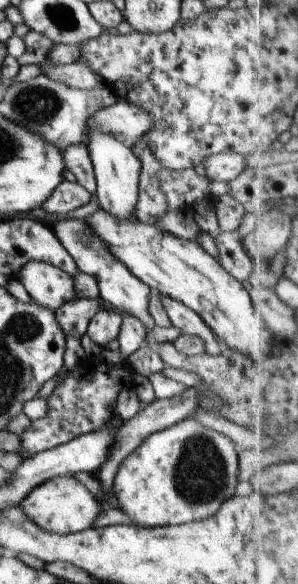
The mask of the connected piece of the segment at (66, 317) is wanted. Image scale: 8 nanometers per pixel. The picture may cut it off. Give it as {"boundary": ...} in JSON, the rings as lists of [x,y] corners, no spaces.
{"boundary":[[[101,297],[97,300],[77,298],[69,303],[63,303],[55,313],[55,319],[65,333],[65,337],[81,338],[86,334],[89,322],[99,311],[115,311],[121,317],[127,317],[127,311],[121,311],[119,307],[113,307]]]}

